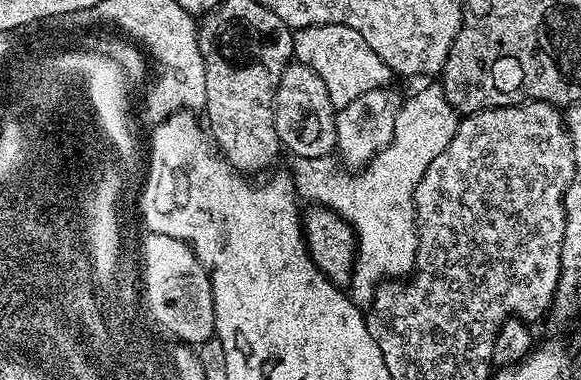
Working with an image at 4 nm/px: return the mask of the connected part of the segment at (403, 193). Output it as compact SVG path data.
M431 81L428 87L420 89L416 95L411 95L402 100L399 104L399 112L397 113L397 121L393 125L393 137L389 141L385 149L381 149L376 155L373 156L370 163L366 167L356 170L354 173L349 171L338 171L335 169L334 161L330 156L323 156L321 158L305 158L300 155L291 155L289 161L291 161L291 167L289 166L289 174L294 181L294 187L296 196L303 201L309 200L309 203L315 205L322 205L328 207L330 211L335 211L341 216L342 219L346 219L351 224L353 230L355 230L355 238L357 240L357 250L355 252L355 272L351 275L351 286L349 288L349 294L352 301L360 307L360 309L366 308L370 304L372 297L375 295L375 290L379 288L380 283L386 283L388 281L399 281L404 277L410 276L411 272L415 270L415 254L417 253L417 241L419 240L419 230L415 224L415 190L417 185L421 181L421 177L425 177L425 169L429 169L429 165L433 162L433 157L438 157L441 154L441 149L445 149L445 145L449 145L449 141L453 141L453 133L457 133L459 128L459 120L461 118L458 111L453 109L453 105L449 105L449 101L445 101L445 93L442 86L438 82Z

